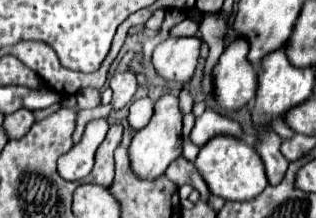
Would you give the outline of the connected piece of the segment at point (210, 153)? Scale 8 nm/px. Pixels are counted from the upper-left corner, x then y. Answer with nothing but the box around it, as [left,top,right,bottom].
[195,137,269,201]

